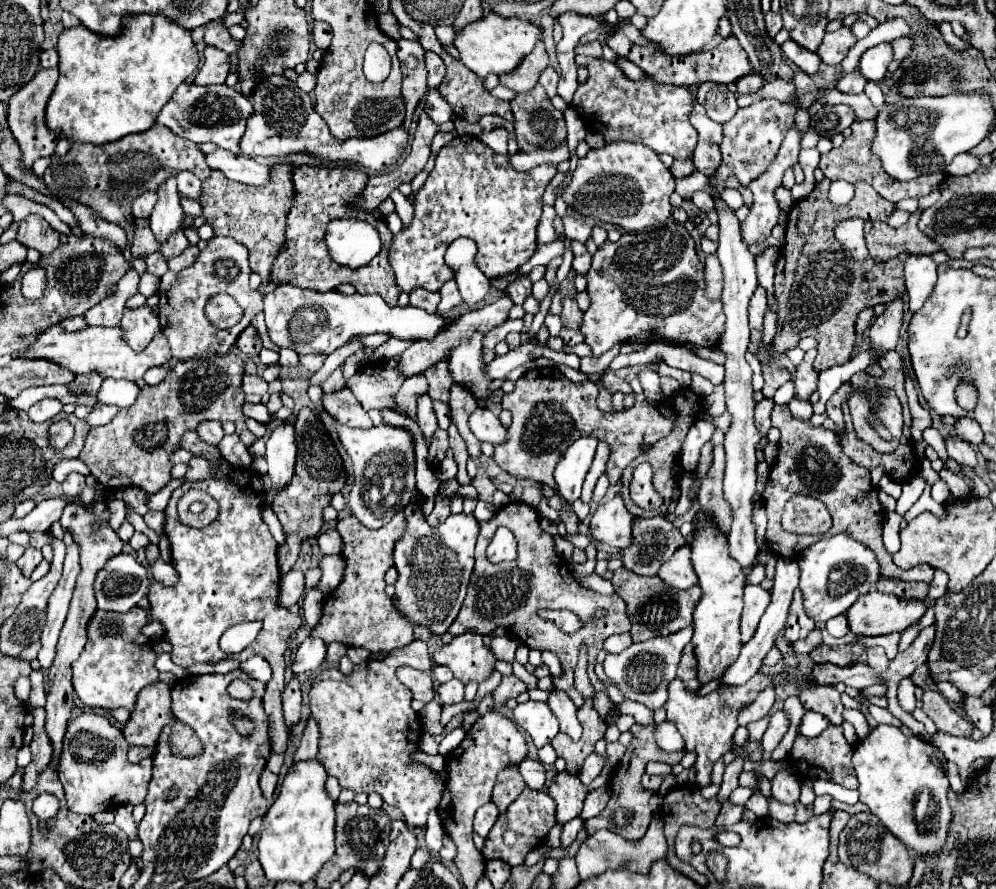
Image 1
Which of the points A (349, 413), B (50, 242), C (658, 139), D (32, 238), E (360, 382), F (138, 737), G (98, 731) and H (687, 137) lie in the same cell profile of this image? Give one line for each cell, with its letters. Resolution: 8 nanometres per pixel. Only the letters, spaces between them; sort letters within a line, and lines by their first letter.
A
B D
C H
E
F
G

